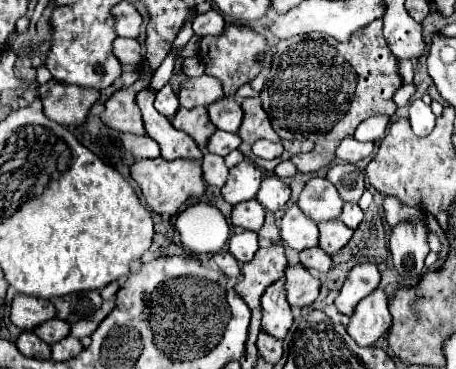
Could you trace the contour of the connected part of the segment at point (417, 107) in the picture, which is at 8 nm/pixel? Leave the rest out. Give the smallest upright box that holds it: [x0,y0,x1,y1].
[410,99,436,137]

